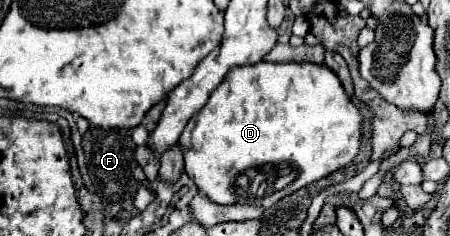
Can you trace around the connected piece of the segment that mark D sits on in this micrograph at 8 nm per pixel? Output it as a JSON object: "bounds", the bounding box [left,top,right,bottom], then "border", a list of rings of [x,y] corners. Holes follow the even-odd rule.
{"bounds":[178,62,362,208],"border":[[[258,62],[258,64],[248,64],[248,66],[238,66],[236,70],[232,70],[232,74],[228,74],[228,78],[224,78],[224,82],[212,90],[206,106],[190,118],[190,122],[186,124],[178,144],[182,148],[182,156],[186,162],[184,172],[190,176],[190,180],[198,186],[198,190],[202,194],[206,194],[212,202],[216,204],[252,204],[252,206],[262,206],[262,208],[270,208],[274,206],[278,200],[282,200],[284,196],[340,170],[346,168],[354,156],[358,154],[360,148],[360,138],[362,138],[362,114],[360,110],[352,104],[352,100],[348,98],[348,94],[344,94],[344,88],[340,84],[340,80],[336,78],[336,74],[332,70],[328,70],[324,64],[310,64],[310,62],[280,62],[280,64],[272,64],[272,62]],[[248,178],[248,186],[238,186],[236,182]]]}

